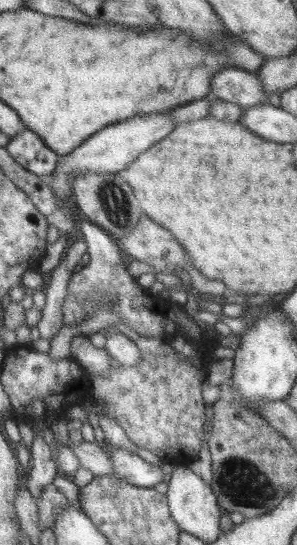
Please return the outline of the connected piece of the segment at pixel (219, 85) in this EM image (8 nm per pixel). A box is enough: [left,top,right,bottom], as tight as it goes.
[210,67,266,108]

